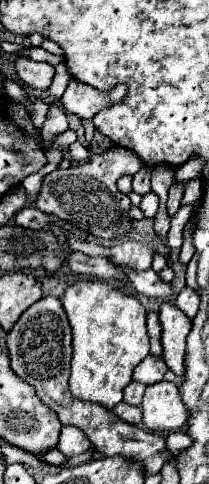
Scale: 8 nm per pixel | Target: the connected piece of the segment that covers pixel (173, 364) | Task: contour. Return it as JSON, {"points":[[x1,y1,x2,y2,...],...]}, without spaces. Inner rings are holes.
{"points":[[165,302,159,310,161,320,161,342,163,342,163,358,167,366,183,380,185,376,185,348,187,348,187,334,191,332,191,320,179,312,173,304]]}

